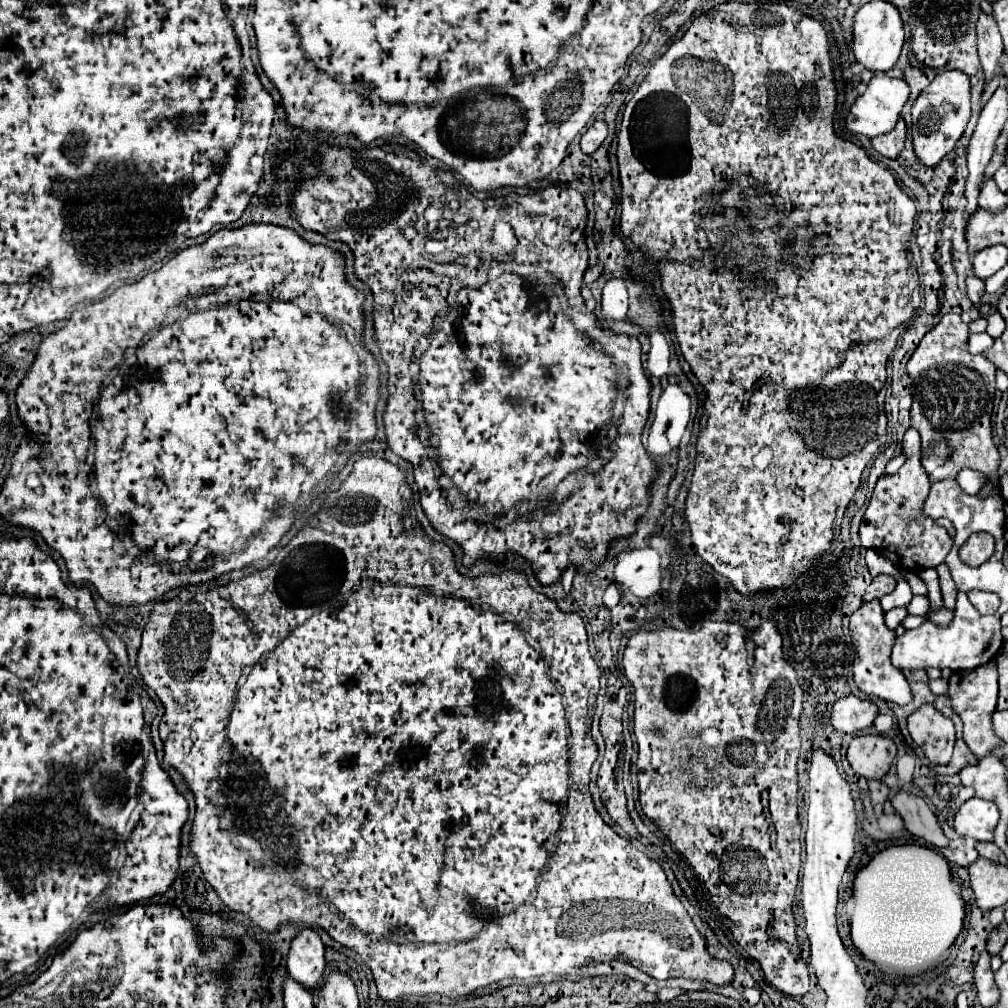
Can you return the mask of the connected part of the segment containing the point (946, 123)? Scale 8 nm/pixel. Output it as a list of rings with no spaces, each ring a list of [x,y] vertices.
[[[949,70],[939,74],[915,100],[913,110],[913,144],[915,154],[925,166],[937,164],[945,154],[949,154],[961,134],[967,128],[971,116],[971,84],[969,76],[959,70]]]

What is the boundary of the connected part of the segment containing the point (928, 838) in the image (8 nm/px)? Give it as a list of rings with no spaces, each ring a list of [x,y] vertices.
[[[897,792],[895,798],[891,800],[891,804],[901,814],[905,828],[915,838],[921,838],[935,848],[949,846],[949,840],[947,840],[945,832],[941,830],[937,816],[933,814],[933,810],[927,806],[927,802],[923,798],[909,794],[909,792]]]

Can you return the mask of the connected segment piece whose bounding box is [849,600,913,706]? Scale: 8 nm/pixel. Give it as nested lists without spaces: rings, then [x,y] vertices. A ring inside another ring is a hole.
[[[879,600],[863,602],[863,606],[851,614],[849,634],[851,634],[851,642],[853,642],[853,650],[855,650],[853,680],[855,680],[857,688],[861,692],[865,692],[867,696],[877,696],[885,702],[893,702],[899,706],[911,704],[913,692],[909,688],[909,682],[901,670],[893,668],[893,664],[889,660],[891,648],[895,644],[895,630],[891,630],[885,624],[885,610],[881,608]]]

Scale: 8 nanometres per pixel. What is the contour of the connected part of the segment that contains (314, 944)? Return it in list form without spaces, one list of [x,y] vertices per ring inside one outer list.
[[[305,928],[291,942],[291,950],[287,956],[287,970],[289,976],[303,988],[307,990],[317,988],[325,970],[325,946],[315,930]]]

